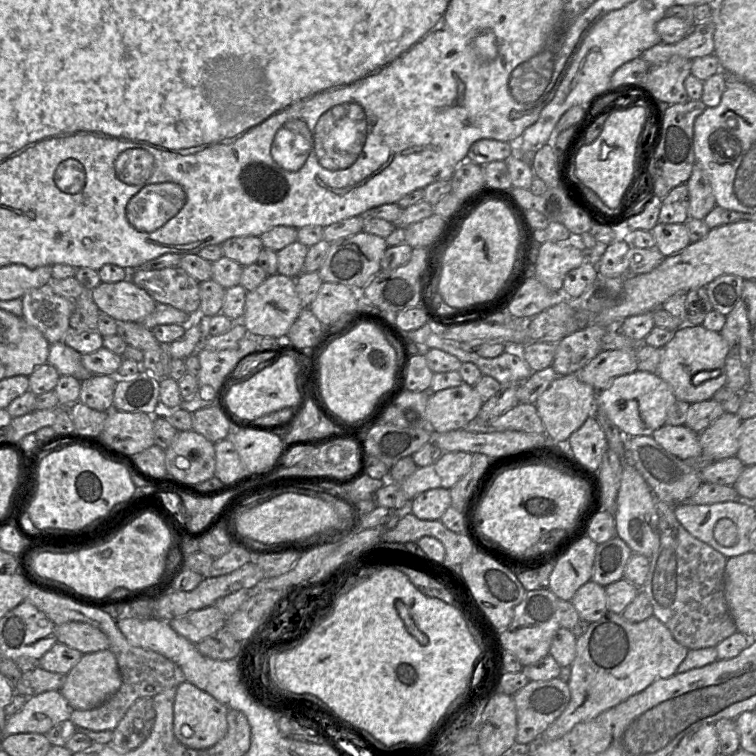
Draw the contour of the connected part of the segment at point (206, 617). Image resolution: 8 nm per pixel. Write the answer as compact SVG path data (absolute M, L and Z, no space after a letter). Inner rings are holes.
M215 606L189 612L170 620L171 627L193 644L198 644L226 625L227 617Z

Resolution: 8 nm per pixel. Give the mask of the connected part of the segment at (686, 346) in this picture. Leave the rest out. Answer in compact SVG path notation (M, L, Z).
M686 323L674 331L673 338L660 349L661 360L656 374L669 385L677 400L689 404L710 400L717 390L726 385L725 361L729 346L720 332Z

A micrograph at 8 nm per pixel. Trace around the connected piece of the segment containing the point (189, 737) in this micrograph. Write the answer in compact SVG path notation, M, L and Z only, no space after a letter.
M183 682L176 689L174 701L174 733L185 746L192 749L207 749L220 741L227 733L229 708L210 694L190 682Z

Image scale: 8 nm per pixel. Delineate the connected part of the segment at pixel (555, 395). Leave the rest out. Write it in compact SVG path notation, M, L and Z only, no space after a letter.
M576 374L558 376L538 397L535 407L545 427L545 433L558 444L566 444L573 432L579 429L587 418L594 415L597 391L578 379Z

